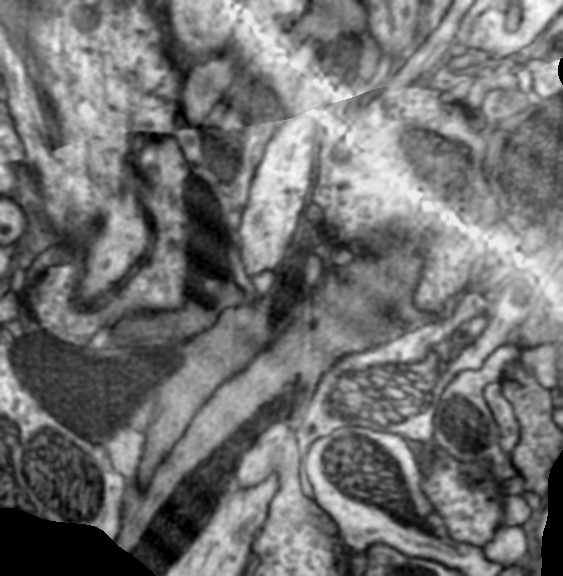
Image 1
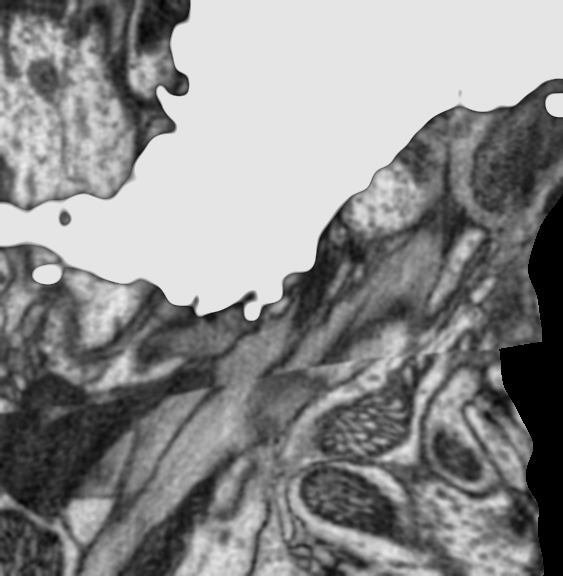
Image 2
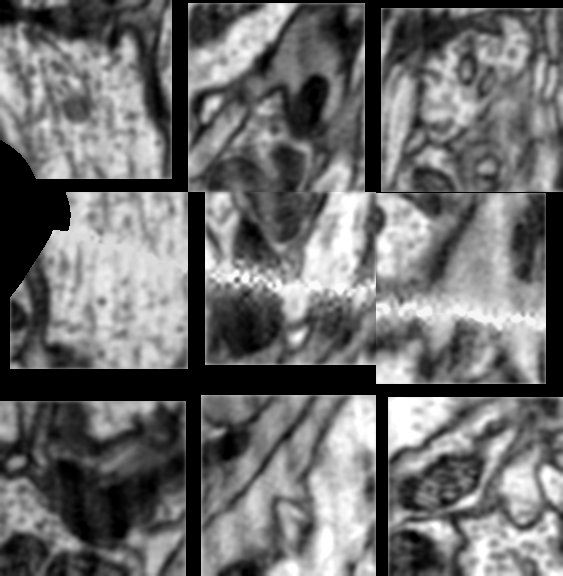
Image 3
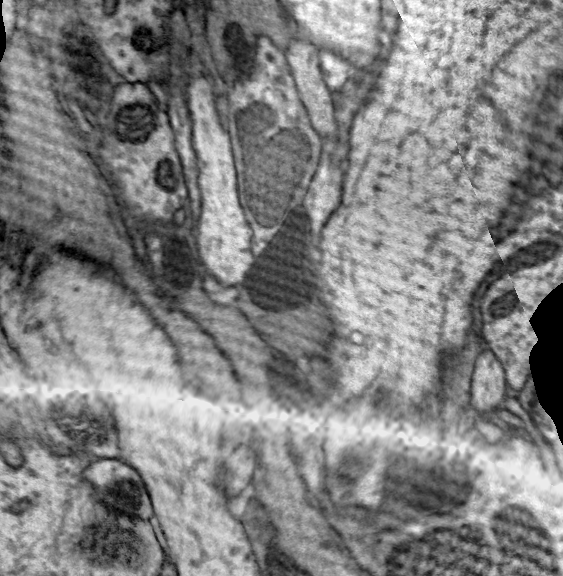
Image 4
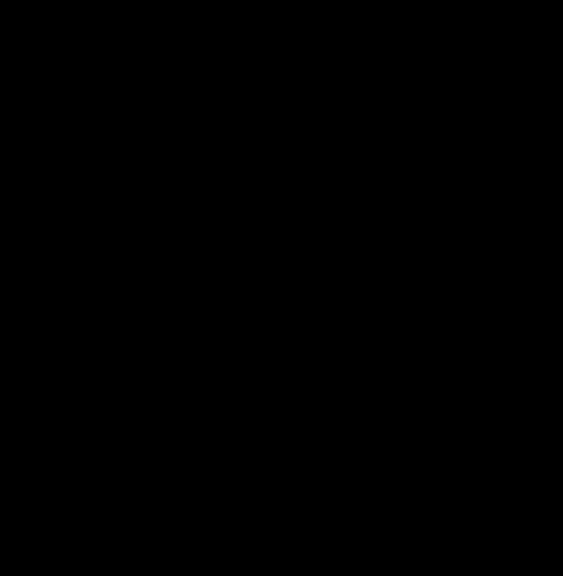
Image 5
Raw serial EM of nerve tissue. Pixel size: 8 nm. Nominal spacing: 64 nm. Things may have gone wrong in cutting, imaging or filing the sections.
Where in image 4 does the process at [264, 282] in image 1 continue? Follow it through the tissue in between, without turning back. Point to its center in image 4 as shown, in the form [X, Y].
[226, 295]

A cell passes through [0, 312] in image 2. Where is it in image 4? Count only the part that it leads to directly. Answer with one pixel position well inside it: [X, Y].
[488, 389]

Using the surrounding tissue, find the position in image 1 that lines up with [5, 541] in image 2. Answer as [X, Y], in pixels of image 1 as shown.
[51, 464]

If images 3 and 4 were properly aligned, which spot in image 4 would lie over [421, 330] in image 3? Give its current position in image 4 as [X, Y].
[56, 272]

